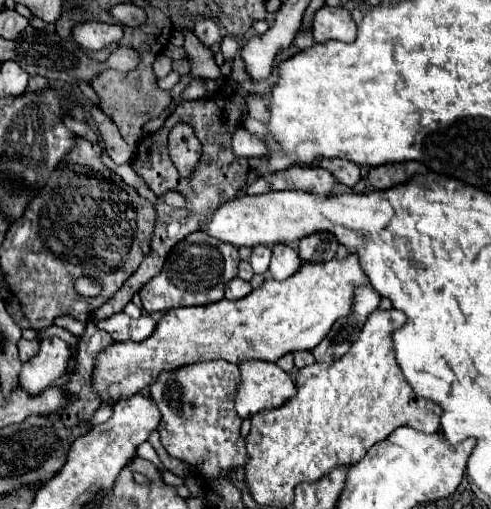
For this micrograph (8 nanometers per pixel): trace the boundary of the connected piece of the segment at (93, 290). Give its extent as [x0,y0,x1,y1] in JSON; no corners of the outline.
[75,275,101,297]

